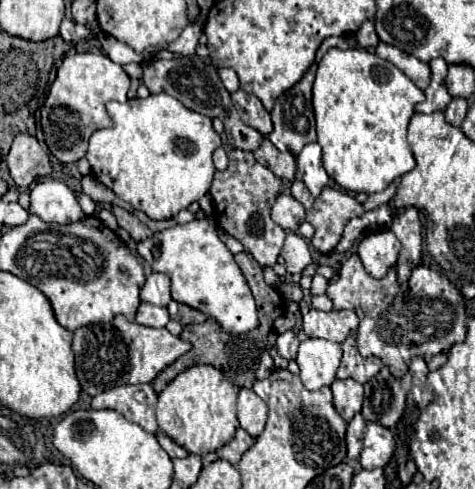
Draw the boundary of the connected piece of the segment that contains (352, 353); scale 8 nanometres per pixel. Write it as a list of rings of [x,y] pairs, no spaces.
[[[349,334],[349,338],[341,344],[343,346],[343,358],[341,366],[337,370],[337,378],[353,378],[361,384],[369,382],[377,372],[381,370],[383,362],[375,356],[363,358],[355,346],[355,334]]]

